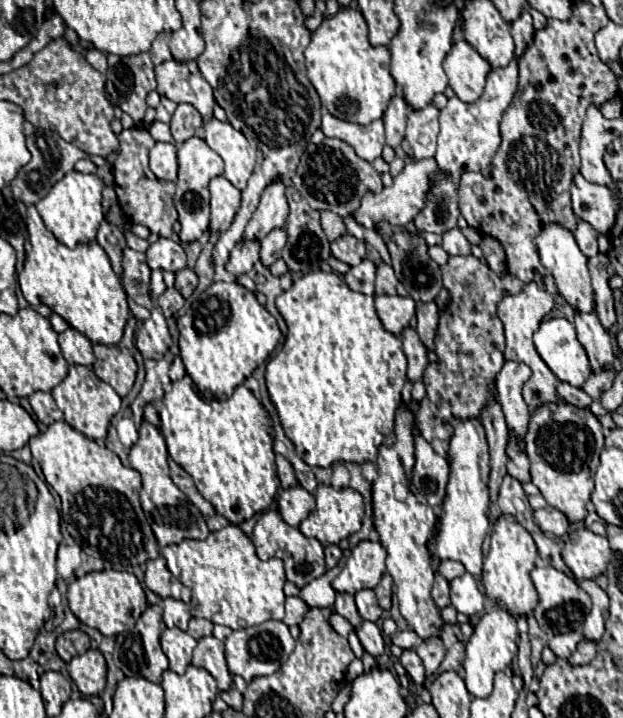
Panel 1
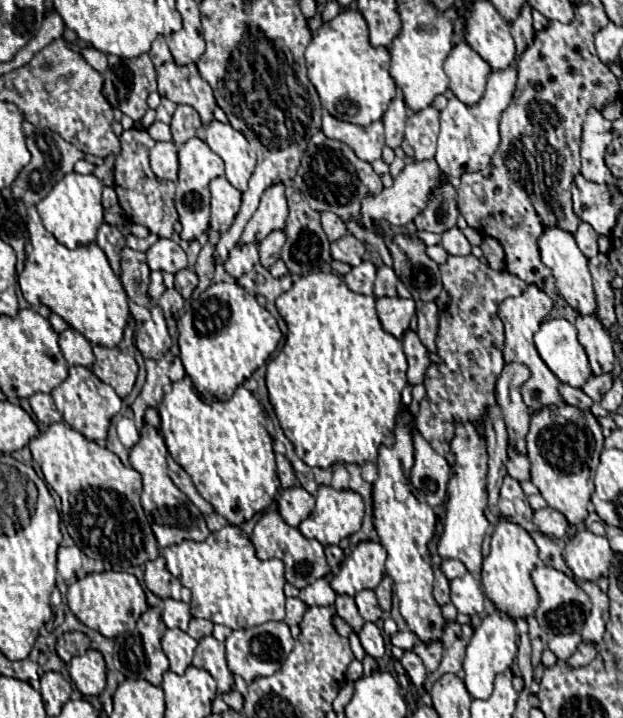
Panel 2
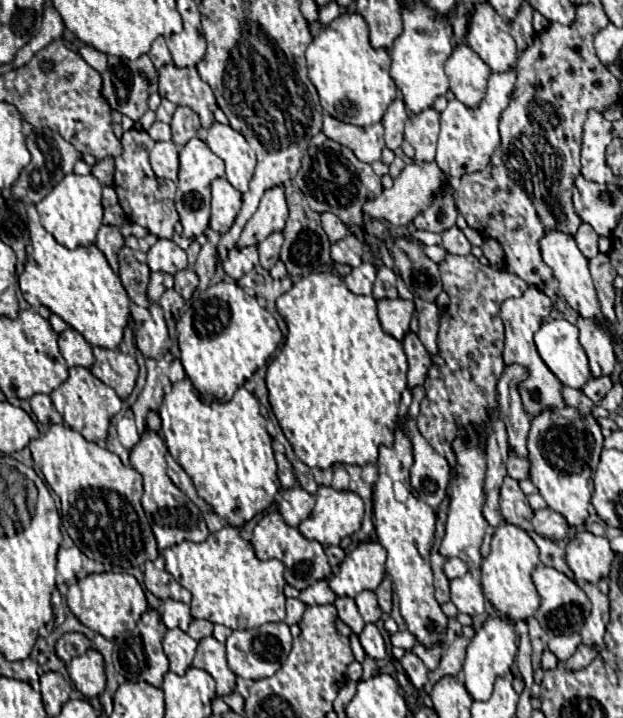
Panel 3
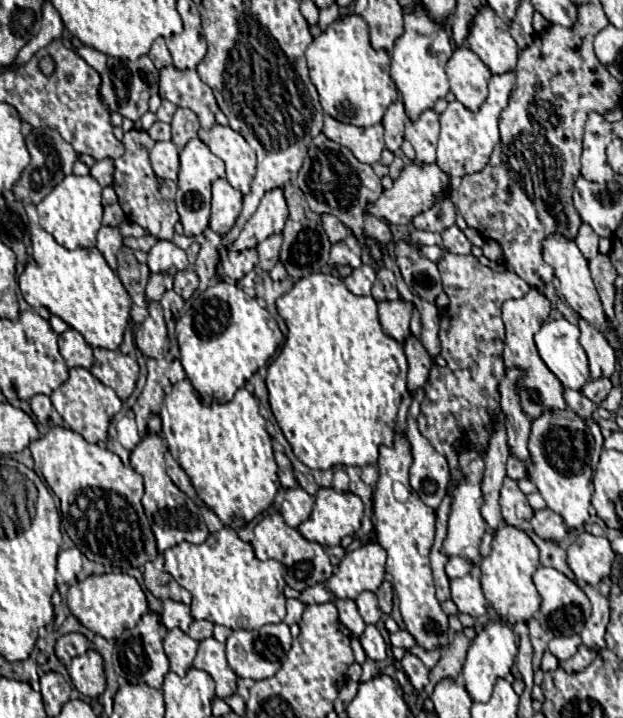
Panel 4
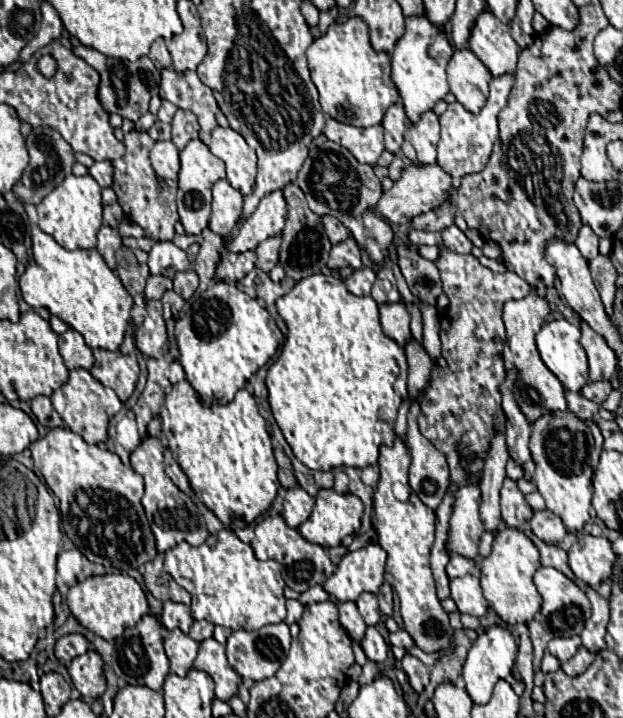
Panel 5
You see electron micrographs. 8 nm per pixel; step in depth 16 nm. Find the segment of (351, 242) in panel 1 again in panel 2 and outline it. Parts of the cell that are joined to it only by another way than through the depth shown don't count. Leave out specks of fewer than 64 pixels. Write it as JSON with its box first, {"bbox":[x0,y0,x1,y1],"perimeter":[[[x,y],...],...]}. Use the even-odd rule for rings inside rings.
{"bbox":[332,234,364,266],"perimeter":[[[346,234],[340,240],[332,242],[332,258],[340,260],[340,262],[358,266],[362,262],[362,256],[364,256],[364,244],[358,238],[354,238],[352,234]]]}

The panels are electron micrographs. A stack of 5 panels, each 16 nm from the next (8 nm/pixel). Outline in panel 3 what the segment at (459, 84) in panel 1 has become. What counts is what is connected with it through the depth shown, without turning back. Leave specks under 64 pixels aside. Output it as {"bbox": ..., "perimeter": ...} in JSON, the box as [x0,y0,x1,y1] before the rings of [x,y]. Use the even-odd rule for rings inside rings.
{"bbox":[444,42,492,108],"perimeter":[[[460,42],[454,46],[444,70],[450,78],[450,90],[454,96],[468,104],[468,108],[476,108],[486,92],[486,82],[492,74],[490,66],[466,42]]]}

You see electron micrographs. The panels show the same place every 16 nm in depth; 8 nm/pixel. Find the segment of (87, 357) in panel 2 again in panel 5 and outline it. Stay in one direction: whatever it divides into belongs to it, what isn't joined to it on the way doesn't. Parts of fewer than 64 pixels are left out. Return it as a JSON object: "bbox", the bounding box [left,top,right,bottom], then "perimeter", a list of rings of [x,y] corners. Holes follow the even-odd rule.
{"bbox":[58,328,94,370],"perimeter":[[[68,328],[64,334],[60,334],[58,346],[68,368],[88,368],[88,370],[92,368],[94,364],[92,348],[84,342],[84,338],[76,330]]]}

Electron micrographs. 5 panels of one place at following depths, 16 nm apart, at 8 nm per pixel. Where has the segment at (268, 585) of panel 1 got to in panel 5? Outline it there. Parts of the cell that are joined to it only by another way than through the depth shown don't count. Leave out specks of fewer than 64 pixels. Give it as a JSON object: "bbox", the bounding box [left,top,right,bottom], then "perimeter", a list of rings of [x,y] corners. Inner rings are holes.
{"bbox":[164,528,286,630],"perimeter":[[[222,528],[216,534],[210,534],[208,540],[200,546],[180,542],[178,546],[164,552],[164,570],[192,594],[192,616],[194,620],[208,620],[232,630],[256,630],[264,624],[282,622],[286,616],[286,598],[284,598],[284,578],[282,566],[276,560],[258,560],[250,544],[242,542],[234,530]]]}

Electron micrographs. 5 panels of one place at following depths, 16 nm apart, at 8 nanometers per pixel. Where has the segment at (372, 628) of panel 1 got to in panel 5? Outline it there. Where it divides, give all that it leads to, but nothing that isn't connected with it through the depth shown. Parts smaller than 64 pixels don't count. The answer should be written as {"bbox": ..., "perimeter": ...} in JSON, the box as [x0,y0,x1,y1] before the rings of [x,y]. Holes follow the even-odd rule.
{"bbox":[360,626,388,662],"perimeter":[[[374,626],[366,628],[366,634],[364,634],[360,644],[362,644],[362,648],[364,648],[364,652],[370,660],[374,660],[374,662],[384,662],[386,660],[388,646],[386,646],[384,638],[380,636],[380,632]]]}

